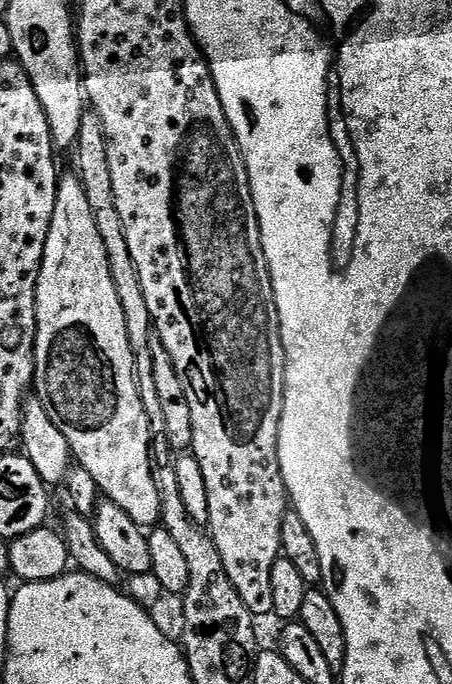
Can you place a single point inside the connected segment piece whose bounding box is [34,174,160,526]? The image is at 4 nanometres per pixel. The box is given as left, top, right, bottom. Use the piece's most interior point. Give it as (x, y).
(85, 375)

